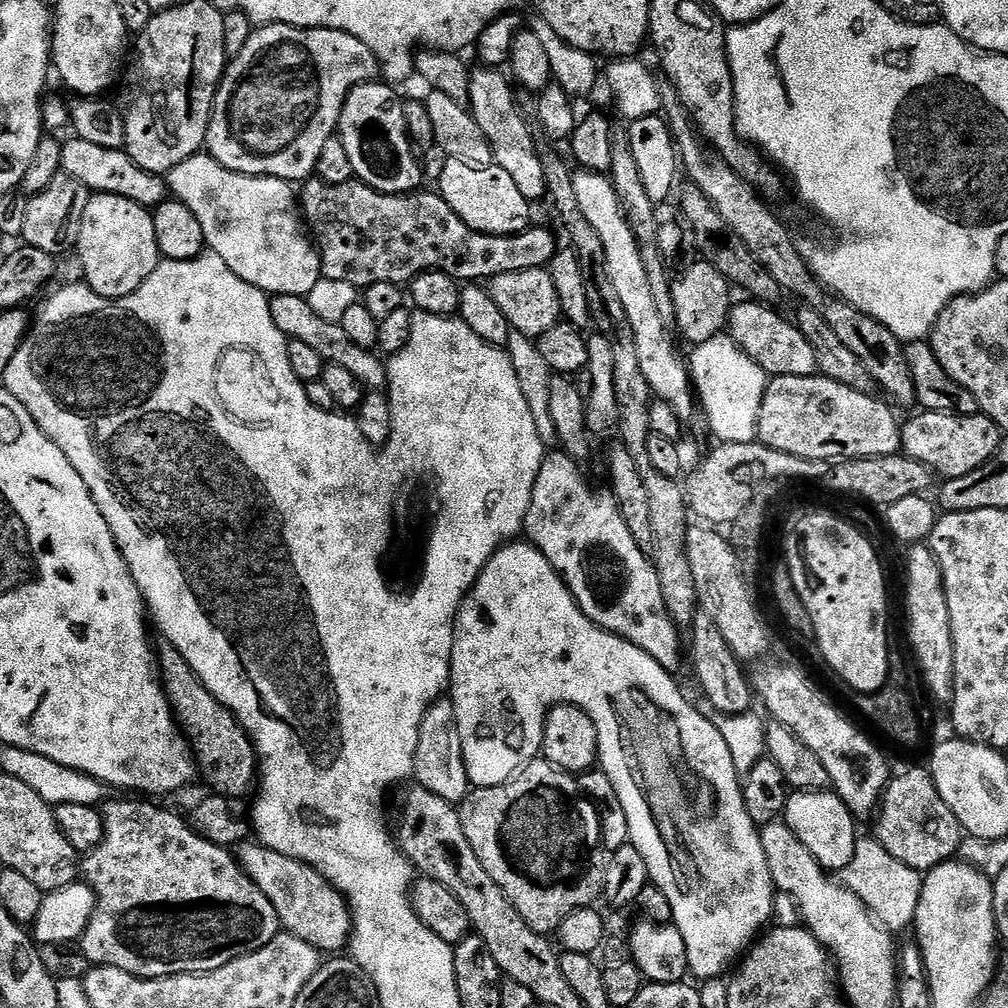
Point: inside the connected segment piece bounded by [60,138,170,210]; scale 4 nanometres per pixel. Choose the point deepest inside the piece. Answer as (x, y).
(102, 171)

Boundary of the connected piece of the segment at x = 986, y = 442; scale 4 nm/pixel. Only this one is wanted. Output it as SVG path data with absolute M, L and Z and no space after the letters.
M921 411L913 420L904 420L900 430L900 447L903 455L930 466L937 477L944 480L962 478L970 470L978 470L999 450L1002 429L989 416L951 416Z

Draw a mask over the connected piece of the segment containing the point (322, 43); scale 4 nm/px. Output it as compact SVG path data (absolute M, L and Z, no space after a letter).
M265 24L257 27L250 34L250 38L246 38L246 46L242 46L242 54L231 57L224 69L224 77L220 80L216 91L204 139L207 155L215 158L226 170L234 170L238 174L273 176L289 182L303 182L315 173L318 154L322 151L322 145L325 144L326 138L337 135L345 98L360 84L375 81L379 76L380 64L376 61L376 56L370 50L370 46L366 46L366 42L358 42L358 38L354 38L354 34L346 34L342 30L330 30L329 28L295 28L289 24Z

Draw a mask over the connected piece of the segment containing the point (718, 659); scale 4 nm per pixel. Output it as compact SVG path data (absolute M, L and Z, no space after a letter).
M697 611L696 617L692 619L690 629L692 635L692 656L690 652L690 664L692 660L692 672L696 675L696 680L700 683L702 696L710 700L715 710L721 711L728 716L751 713L754 706L754 693L750 683L749 673L745 665L722 638L722 633L715 625L714 618L709 614Z

